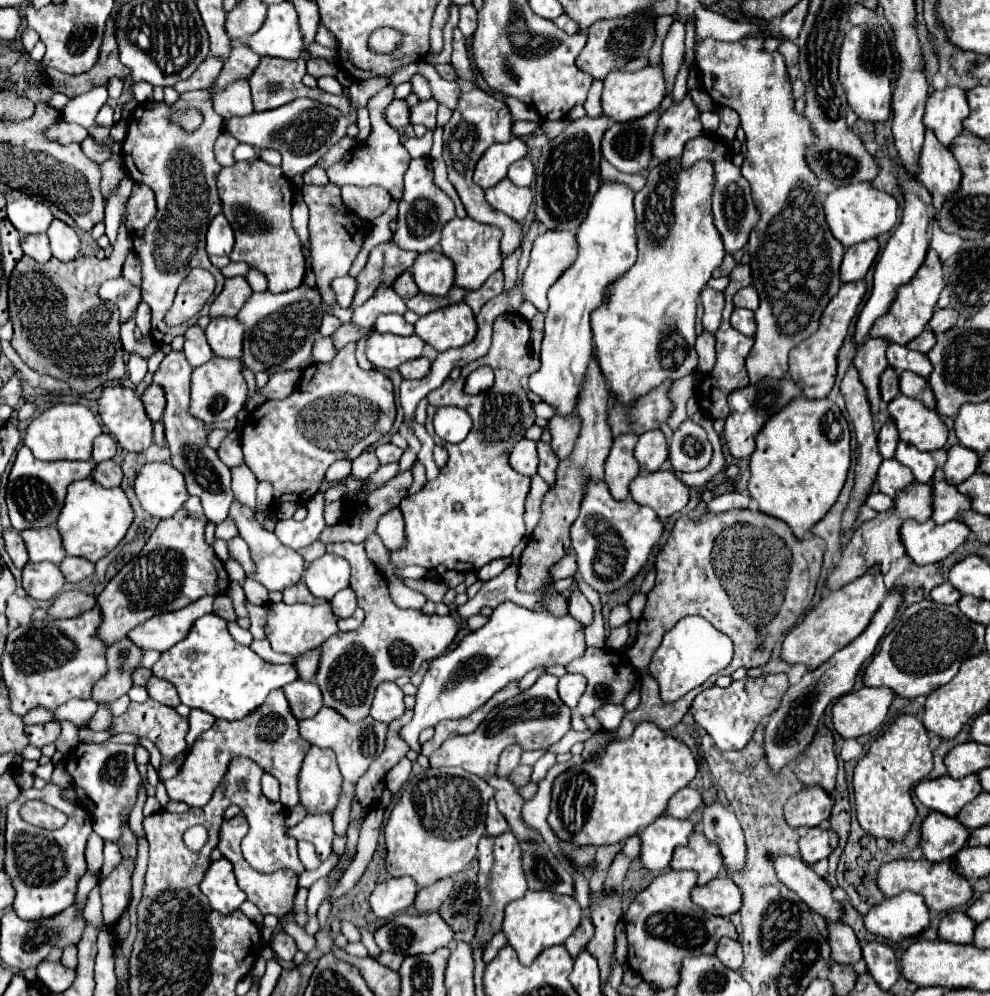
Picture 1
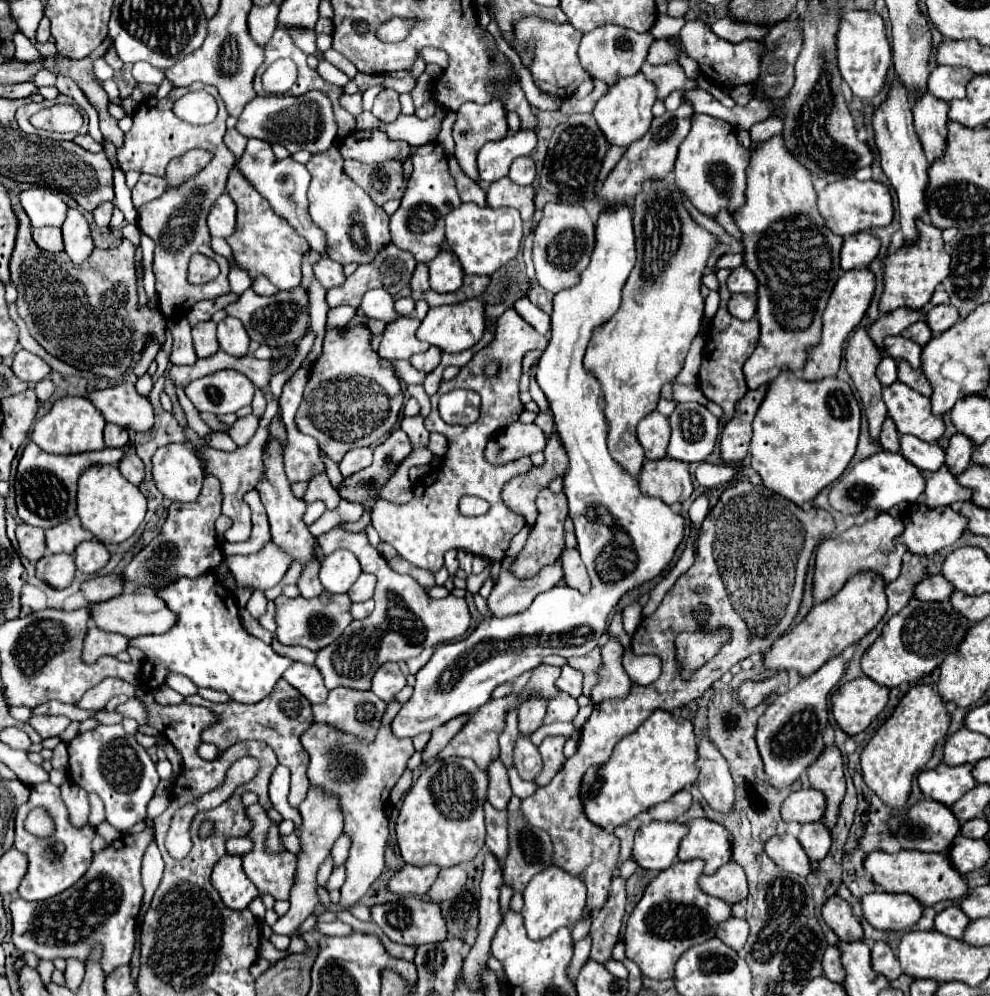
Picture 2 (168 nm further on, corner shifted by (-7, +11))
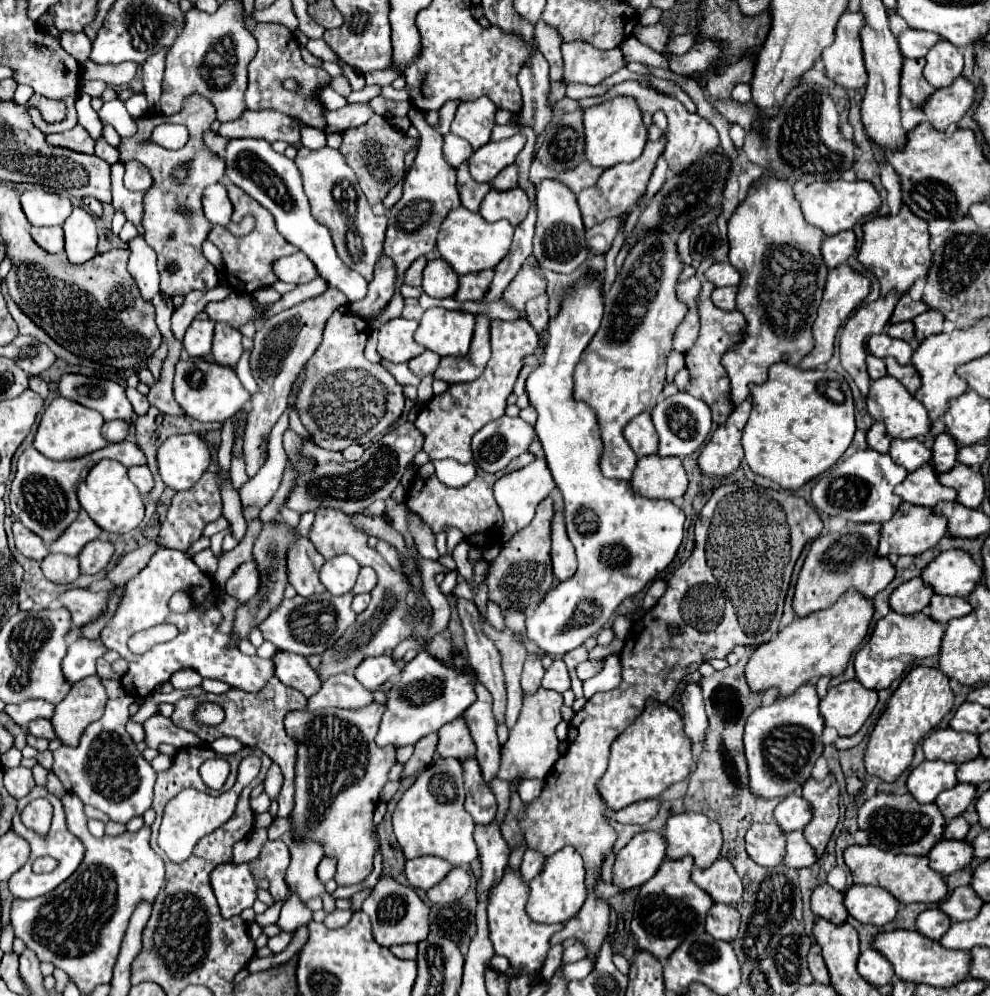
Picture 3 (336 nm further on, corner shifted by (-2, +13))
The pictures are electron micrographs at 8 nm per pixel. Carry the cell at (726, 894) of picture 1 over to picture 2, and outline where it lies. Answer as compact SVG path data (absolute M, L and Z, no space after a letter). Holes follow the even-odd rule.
M729 861L727 865L723 865L715 875L709 875L709 877L701 875L699 877L699 887L707 895L719 897L729 905L739 903L747 897L745 871L735 861Z

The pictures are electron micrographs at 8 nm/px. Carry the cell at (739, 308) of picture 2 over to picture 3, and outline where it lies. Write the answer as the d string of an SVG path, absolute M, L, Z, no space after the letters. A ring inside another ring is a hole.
M718 287L712 291L712 303L724 311L734 311L736 293L738 293L738 287Z

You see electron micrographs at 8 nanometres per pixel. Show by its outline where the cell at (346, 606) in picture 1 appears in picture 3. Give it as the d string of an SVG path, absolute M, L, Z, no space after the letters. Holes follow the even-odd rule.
M362 567L362 569L360 569L360 575L358 575L358 581L356 581L356 585L354 585L354 593L368 593L368 591L374 589L376 583L378 583L378 579L376 579L374 569Z

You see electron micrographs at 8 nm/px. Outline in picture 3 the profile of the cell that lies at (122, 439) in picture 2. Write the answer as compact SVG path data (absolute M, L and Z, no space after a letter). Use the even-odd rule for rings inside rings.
M118 419L118 421L106 421L104 427L102 427L102 435L110 443L118 443L118 441L124 441L126 439L128 429L130 429L130 423L126 423L122 419Z

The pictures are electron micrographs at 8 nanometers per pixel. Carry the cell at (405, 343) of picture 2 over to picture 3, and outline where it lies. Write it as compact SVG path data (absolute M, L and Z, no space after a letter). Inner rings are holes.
M392 319L380 329L378 339L378 353L380 357L392 363L408 363L410 359L424 353L424 349L412 339L414 331L418 329L418 321L414 319Z

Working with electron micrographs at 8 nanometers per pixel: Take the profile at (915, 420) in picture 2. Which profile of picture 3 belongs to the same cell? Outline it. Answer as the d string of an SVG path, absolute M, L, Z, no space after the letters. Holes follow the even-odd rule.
M890 375L872 381L870 391L868 391L868 397L866 397L866 407L868 407L868 413L872 415L872 419L884 423L886 425L886 431L894 439L914 439L914 437L920 439L920 437L926 437L926 433L930 431L930 419L926 415L926 409L922 407L922 403L918 403L902 387L902 383L898 383Z

